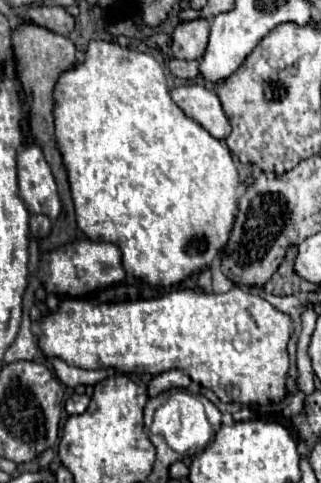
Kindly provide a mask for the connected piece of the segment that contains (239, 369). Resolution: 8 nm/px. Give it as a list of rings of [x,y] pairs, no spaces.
[[[232,287],[228,293],[204,293],[200,289],[176,289],[164,297],[158,299],[142,299],[142,301],[130,301],[130,303],[90,303],[84,299],[64,299],[58,307],[56,313],[48,313],[42,317],[40,323],[40,343],[38,347],[42,349],[44,355],[48,357],[58,357],[62,361],[66,361],[68,365],[76,365],[82,369],[104,369],[104,367],[114,367],[122,373],[150,373],[150,375],[158,375],[170,369],[182,369],[194,383],[200,383],[206,389],[212,389],[216,393],[216,397],[222,403],[238,403],[238,405],[268,405],[268,403],[280,403],[286,395],[288,395],[288,387],[286,387],[286,379],[288,379],[288,369],[290,369],[290,357],[288,357],[288,341],[292,337],[292,319],[290,315],[274,309],[266,299],[252,295],[250,291],[242,289],[242,287]]]

